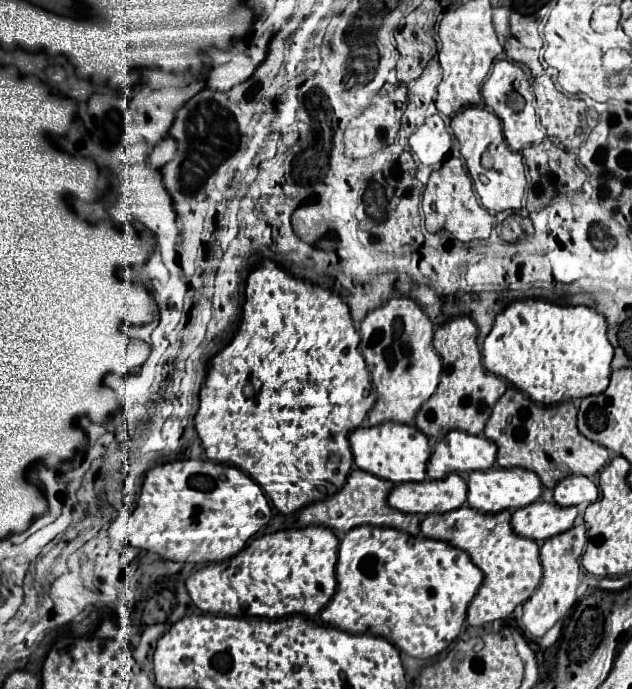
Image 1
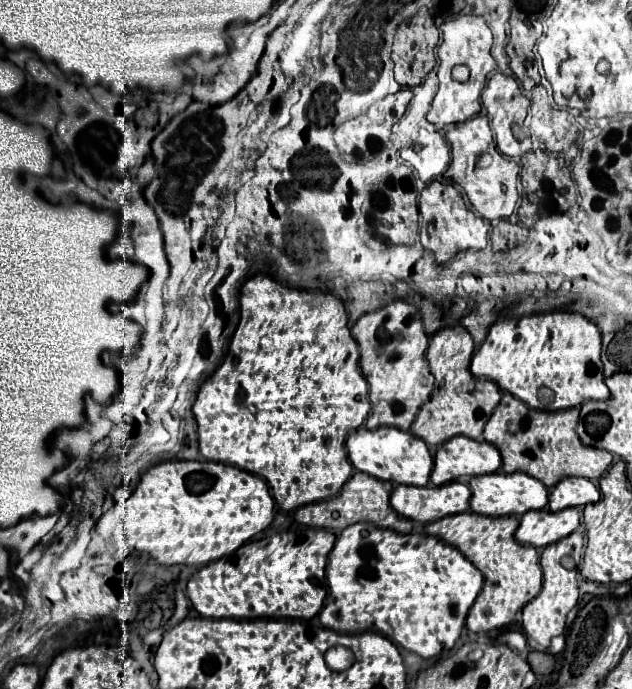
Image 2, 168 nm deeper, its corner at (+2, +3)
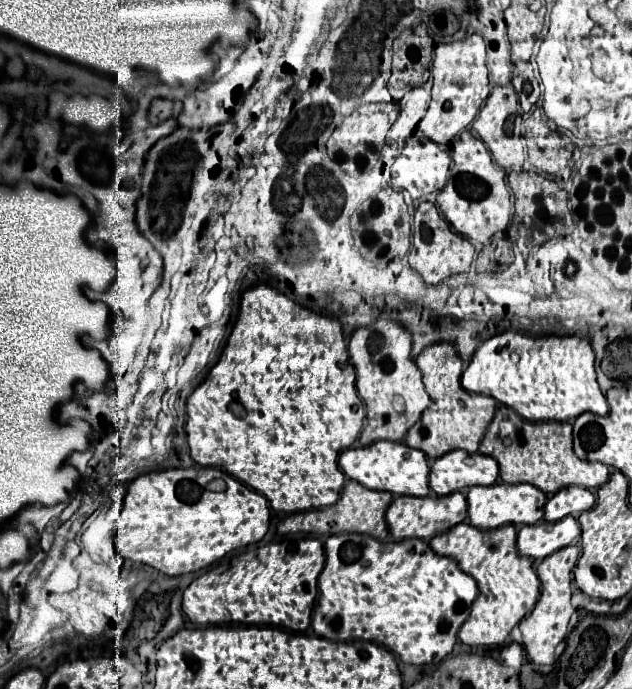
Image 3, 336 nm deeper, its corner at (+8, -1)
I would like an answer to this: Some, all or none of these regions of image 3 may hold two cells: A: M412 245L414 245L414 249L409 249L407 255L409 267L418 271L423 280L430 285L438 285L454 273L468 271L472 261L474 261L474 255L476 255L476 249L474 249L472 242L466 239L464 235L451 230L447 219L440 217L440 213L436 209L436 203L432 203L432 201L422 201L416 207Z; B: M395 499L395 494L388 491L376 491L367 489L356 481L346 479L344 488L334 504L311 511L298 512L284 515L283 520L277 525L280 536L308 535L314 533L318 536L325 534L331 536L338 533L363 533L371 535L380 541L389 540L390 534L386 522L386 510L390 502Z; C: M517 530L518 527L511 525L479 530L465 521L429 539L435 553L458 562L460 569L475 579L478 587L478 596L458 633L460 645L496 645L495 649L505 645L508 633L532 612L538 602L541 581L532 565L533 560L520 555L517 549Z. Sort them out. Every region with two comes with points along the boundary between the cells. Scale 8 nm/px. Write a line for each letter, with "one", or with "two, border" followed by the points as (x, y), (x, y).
A: one
B: one
C: one

